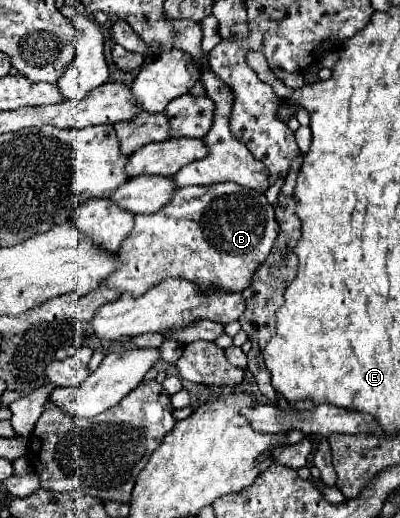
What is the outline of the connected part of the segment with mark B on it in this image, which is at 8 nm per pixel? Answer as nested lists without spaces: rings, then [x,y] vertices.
[[[237,183],[181,187],[157,213],[135,215],[135,227],[117,253],[119,267],[105,281],[101,281],[101,287],[141,297],[147,289],[151,289],[151,285],[157,285],[167,277],[181,277],[195,283],[201,289],[201,295],[209,295],[209,289],[217,289],[221,293],[243,291],[251,285],[251,277],[267,259],[277,231],[279,227],[273,207],[267,203],[265,195],[255,189],[241,187]]]

